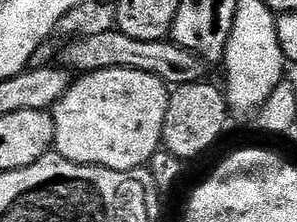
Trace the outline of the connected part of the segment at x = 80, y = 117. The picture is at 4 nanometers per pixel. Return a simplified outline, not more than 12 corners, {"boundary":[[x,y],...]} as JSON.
{"boundary":[[81,75],[56,103],[55,151],[133,172],[161,151],[169,85]]}

